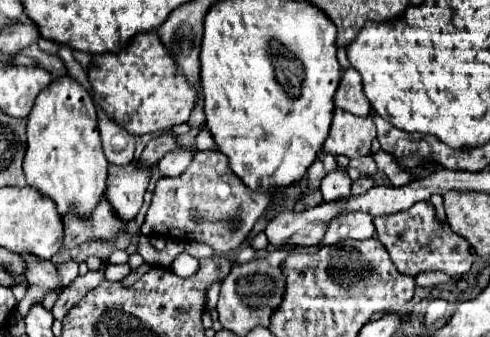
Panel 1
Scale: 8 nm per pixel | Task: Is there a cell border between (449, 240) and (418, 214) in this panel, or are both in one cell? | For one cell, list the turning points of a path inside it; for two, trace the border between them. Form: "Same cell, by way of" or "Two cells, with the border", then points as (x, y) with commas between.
Same cell, by way of (428, 217)

